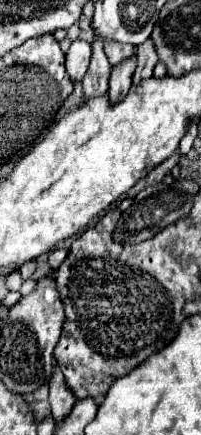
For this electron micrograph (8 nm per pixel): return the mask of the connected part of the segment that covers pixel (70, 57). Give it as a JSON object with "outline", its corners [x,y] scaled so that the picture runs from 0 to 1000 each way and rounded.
{"outline":[[[378,90],[328,122],[328,168],[338,168],[338,177],[368,191],[398,186],[438,163],[438,145],[448,145],[448,99]]]}

